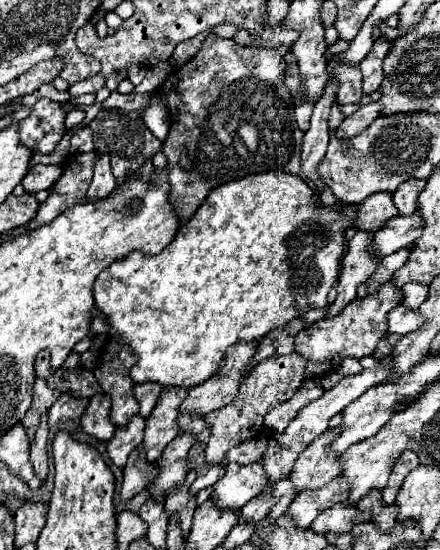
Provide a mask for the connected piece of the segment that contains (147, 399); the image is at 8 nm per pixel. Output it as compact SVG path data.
M154 381L140 383L140 385L134 387L134 395L136 395L138 403L140 403L140 415L142 417L148 417L152 413L160 393L162 393L162 385L156 385Z

